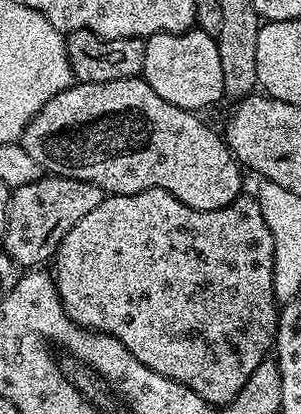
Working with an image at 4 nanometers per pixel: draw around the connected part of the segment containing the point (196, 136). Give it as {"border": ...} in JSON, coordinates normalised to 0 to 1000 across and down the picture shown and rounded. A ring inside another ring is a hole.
{"border":[[[465,184],[412,193],[359,193],[355,198],[249,196],[213,222],[173,232],[173,242],[159,242],[159,251],[146,251],[146,261],[133,261],[133,271],[120,271],[120,280],[106,280],[106,290],[80,309],[66,348],[80,357],[80,367],[93,367],[93,377],[106,377],[106,386],[120,386],[120,396],[140,401],[143,413],[196,430],[249,430],[282,440],[312,440],[355,471],[542,459],[585,473],[585,483],[625,493],[625,502],[728,507],[764,498],[791,481],[791,471],[807,466],[804,420],[811,423],[811,411],[791,384],[777,379],[777,370],[764,365],[764,355],[754,353],[748,331],[728,316],[721,324],[691,297],[668,295],[658,285],[668,283],[641,266],[585,261],[585,251],[558,251],[558,242],[532,242],[532,232],[518,232],[518,222],[505,222],[505,213]]]}

